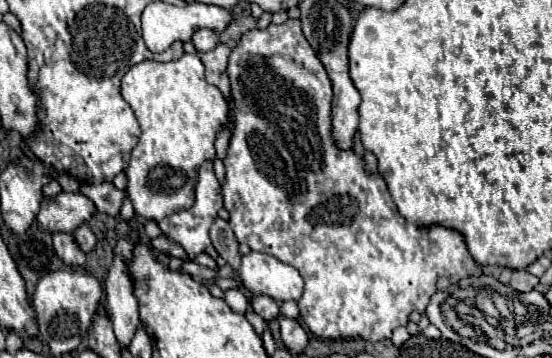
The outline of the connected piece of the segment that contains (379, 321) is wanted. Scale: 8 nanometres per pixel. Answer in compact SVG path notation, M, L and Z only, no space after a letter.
M287 19L283 25L269 25L267 29L251 29L251 31L247 31L247 33L243 33L241 35L241 39L239 39L239 43L237 43L237 47L231 51L231 55L229 55L229 63L227 63L227 75L229 75L229 83L231 83L231 97L233 97L233 137L231 137L231 145L229 145L229 151L227 151L227 157L225 157L225 169L227 169L227 183L223 185L223 199L225 199L225 209L231 213L231 219L229 219L229 223L231 223L231 227L233 227L233 231L235 231L235 235L237 235L237 239L239 239L239 243L245 243L245 245L249 245L253 251L259 251L259 253L267 253L267 255L273 255L273 257L277 257L279 261L283 261L283 263L287 263L287 265L293 265L299 273L301 273L301 277L305 279L305 291L303 291L303 297L297 301L299 303L299 311L301 311L301 319L303 319L303 323L317 335L317 337L323 337L323 339L347 339L347 337L363 337L363 339L367 339L367 341L383 341L383 339L389 339L391 337L391 333L393 333L393 329L397 329L397 327L401 327L401 325L407 325L407 321L409 321L409 313L411 311L419 311L419 313L423 313L423 309L427 307L427 301L431 299L431 295L435 293L435 281L437 281L437 277L449 277L449 281L451 283L457 283L459 279L463 279L463 277L471 277L471 275L479 275L481 271L479 271L479 265L475 265L475 261L471 259L471 255L469 255L469 251L467 251L467 245L465 245L465 239L463 239L463 235L459 235L457 231L451 231L451 229L445 229L445 227L441 227L441 225L433 225L433 227L425 227L425 229L419 229L419 227L415 227L415 225L411 225L411 223L407 223L401 215L399 215L399 211L397 211L397 207L395 207L395 203L393 203L393 199L391 199L391 195L389 195L389 191L387 191L387 185L385 185L385 181L383 181L383 177L379 177L379 175L367 175L365 173L365 161L363 161L363 157L357 157L353 151L341 151L335 143L333 143L333 137L331 137L331 97L333 97L333 89L331 89L331 79L327 77L327 71L325 71L325 67L323 67L323 63L319 61L319 57L315 55L315 51L313 51L313 47L307 43L307 39L305 39L305 35L303 35L303 31L301 31L301 19Z

